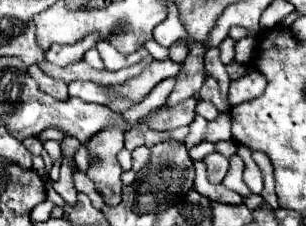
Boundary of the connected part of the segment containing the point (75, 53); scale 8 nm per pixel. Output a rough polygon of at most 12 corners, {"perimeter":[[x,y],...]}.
{"perimeter":[[92,32],[78,44],[54,44],[46,60],[56,66],[68,66],[82,60],[98,40],[100,32]]}

